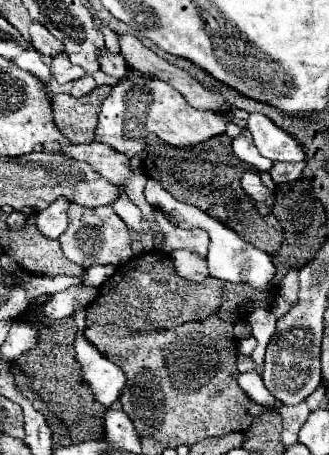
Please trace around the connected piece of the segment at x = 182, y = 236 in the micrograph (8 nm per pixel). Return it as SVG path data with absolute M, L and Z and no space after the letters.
M156 211L156 225L158 233L164 237L164 251L174 251L174 249L188 249L200 255L206 255L208 249L208 237L202 233L202 229L190 229L190 231L172 231L172 225L168 219Z

